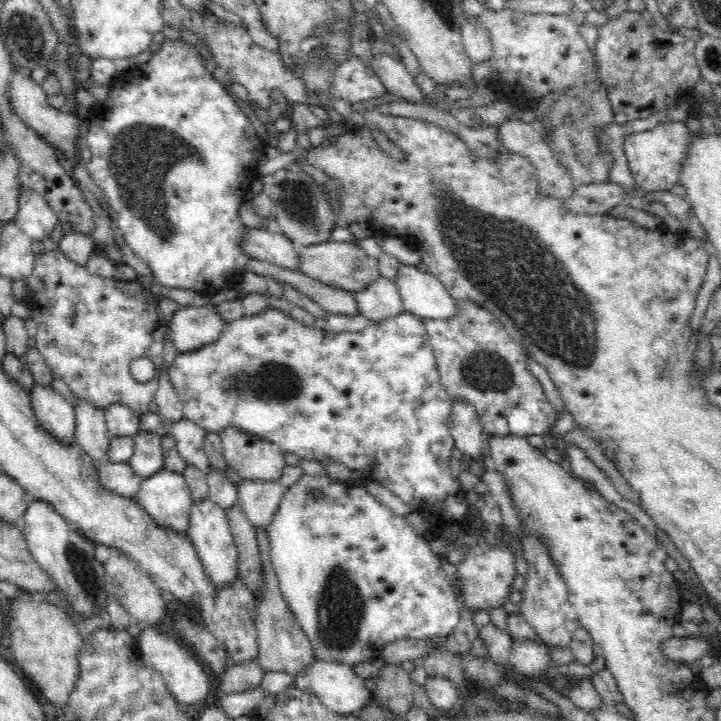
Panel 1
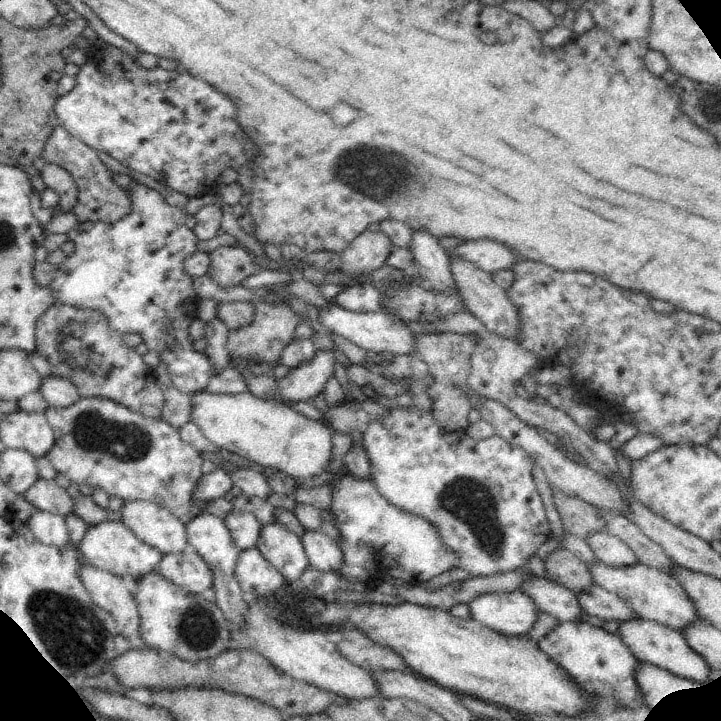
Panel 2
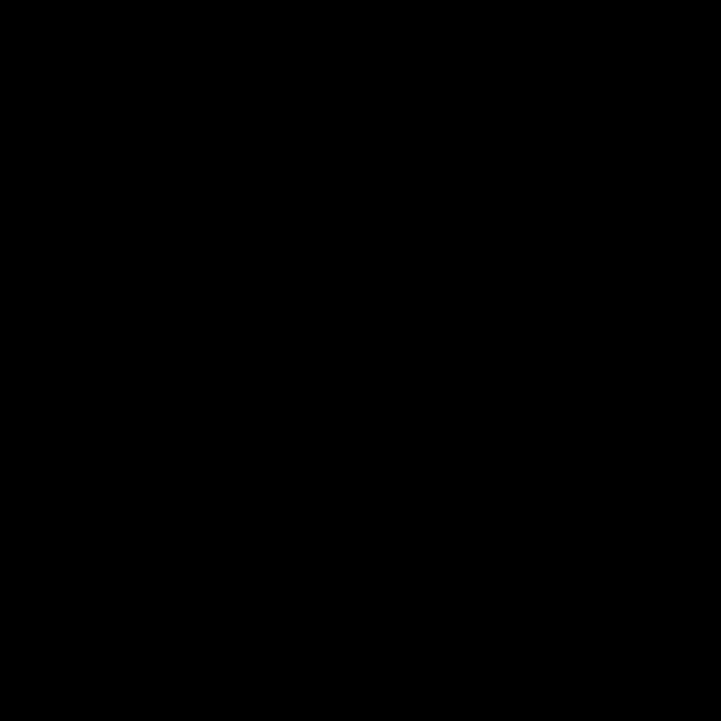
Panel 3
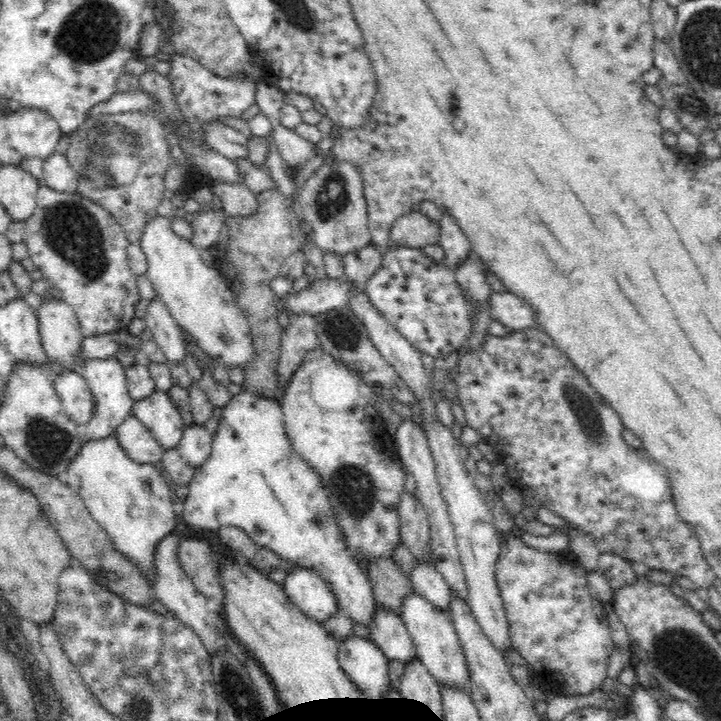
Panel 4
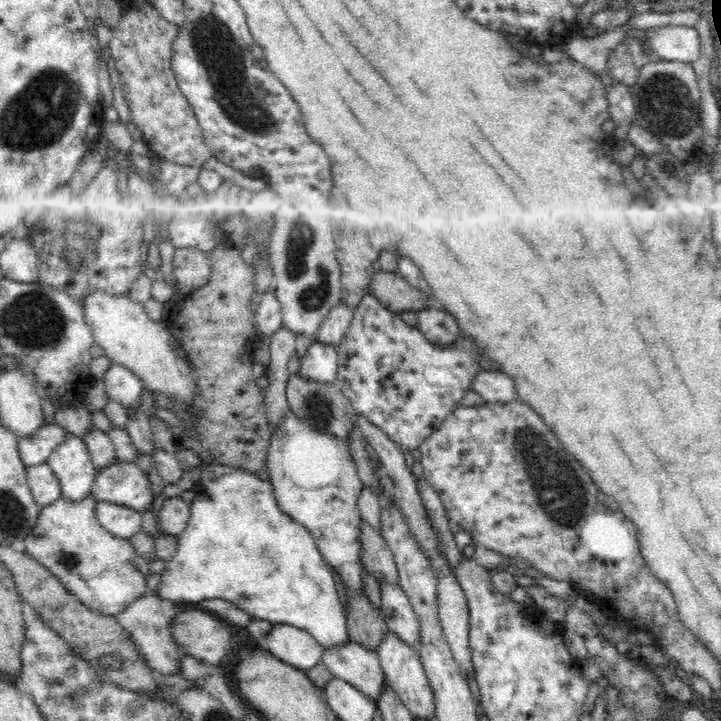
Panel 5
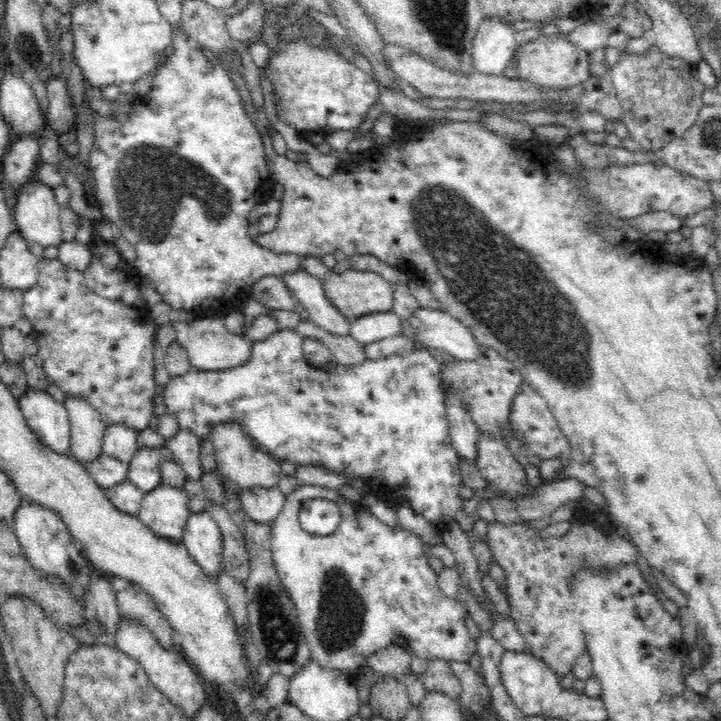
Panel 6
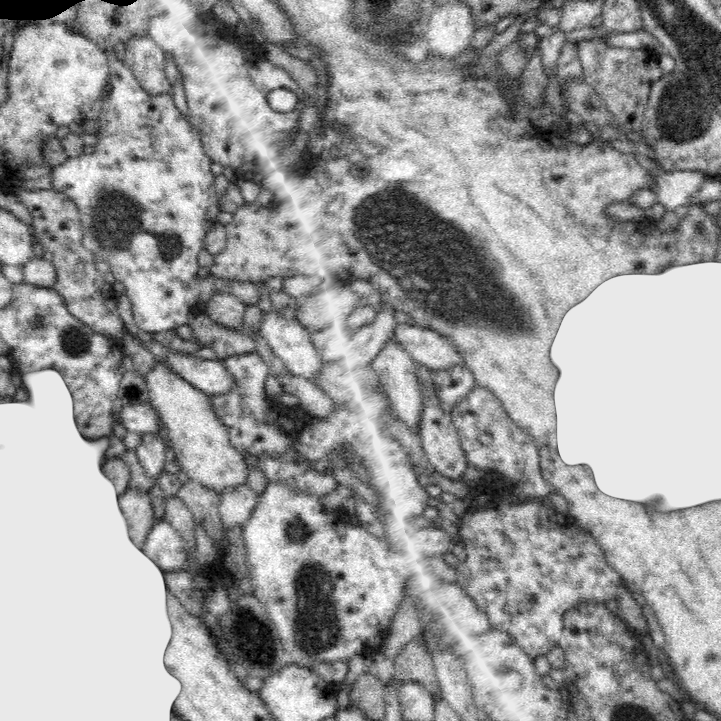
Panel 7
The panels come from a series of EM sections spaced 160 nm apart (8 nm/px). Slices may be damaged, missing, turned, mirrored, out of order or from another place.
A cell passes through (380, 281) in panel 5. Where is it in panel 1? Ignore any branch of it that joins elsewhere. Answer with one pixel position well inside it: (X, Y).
(345, 266)

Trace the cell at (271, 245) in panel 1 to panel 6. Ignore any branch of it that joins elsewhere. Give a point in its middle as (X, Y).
(308, 291)

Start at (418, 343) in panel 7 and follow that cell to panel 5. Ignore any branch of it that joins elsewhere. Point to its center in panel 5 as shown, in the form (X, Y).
(498, 389)

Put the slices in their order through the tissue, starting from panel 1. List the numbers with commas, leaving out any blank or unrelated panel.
1, 6, 7, 2, 4, 5

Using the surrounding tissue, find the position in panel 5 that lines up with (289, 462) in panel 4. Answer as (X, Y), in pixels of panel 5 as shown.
(276, 533)

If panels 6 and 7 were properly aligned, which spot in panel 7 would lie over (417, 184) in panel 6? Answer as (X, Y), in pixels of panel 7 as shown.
(364, 191)

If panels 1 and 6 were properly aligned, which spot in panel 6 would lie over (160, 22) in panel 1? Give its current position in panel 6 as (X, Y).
(171, 44)

